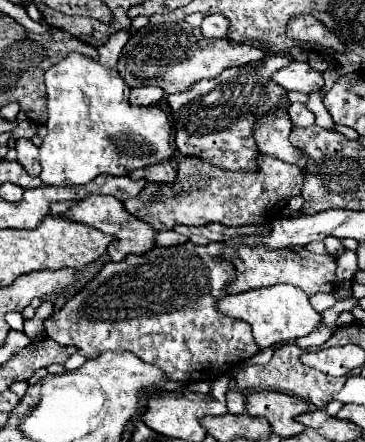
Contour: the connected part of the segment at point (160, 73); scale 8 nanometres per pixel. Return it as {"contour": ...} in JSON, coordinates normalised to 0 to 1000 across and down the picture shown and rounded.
{"contour":[[[507,48],[441,52],[441,57],[403,57],[353,84],[348,102],[337,106],[321,161],[353,197],[430,192],[458,215],[468,215],[518,201],[529,188],[551,179],[584,179],[627,152],[715,138],[737,124],[742,124],[737,115],[704,102],[649,97],[633,88],[567,88],[556,84],[545,61],[523,61]]]}

